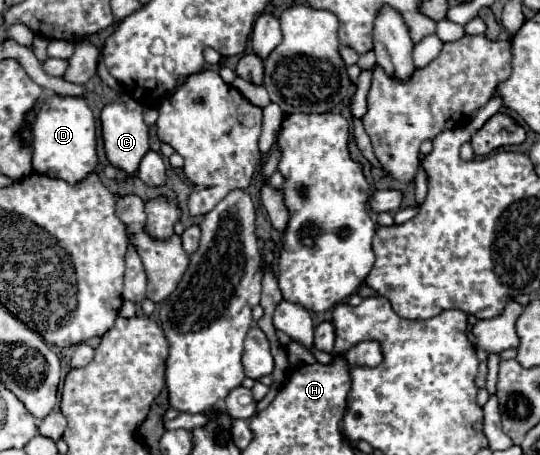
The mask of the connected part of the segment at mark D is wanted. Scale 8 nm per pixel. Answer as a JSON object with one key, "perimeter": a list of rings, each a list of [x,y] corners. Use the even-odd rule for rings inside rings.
{"perimeter":[[[46,97],[32,125],[32,167],[50,177],[60,177],[70,185],[82,183],[98,165],[96,123],[84,97]]]}

